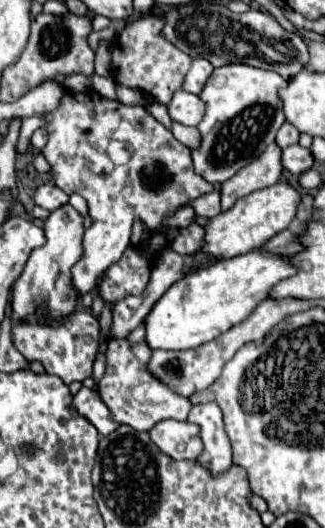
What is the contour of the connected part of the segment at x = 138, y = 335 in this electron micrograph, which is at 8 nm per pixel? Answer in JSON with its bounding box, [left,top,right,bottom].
[100,326,192,432]

